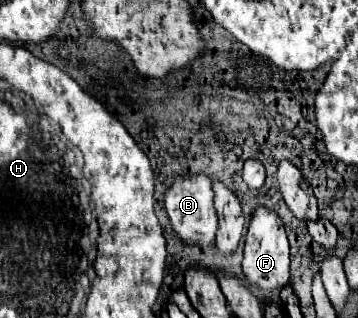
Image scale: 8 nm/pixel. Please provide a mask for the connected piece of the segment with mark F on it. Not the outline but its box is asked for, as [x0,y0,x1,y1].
[243,208,289,292]

